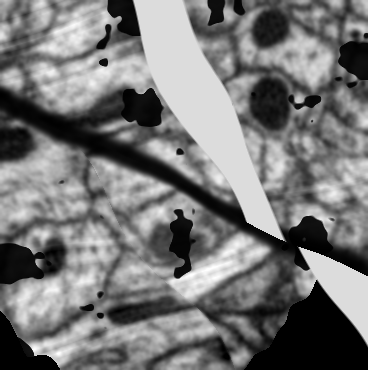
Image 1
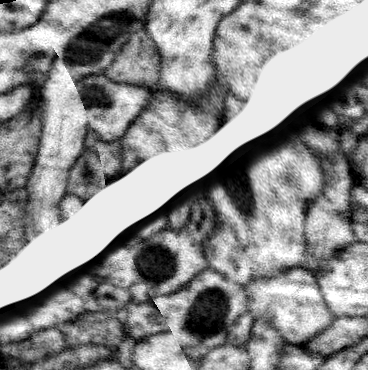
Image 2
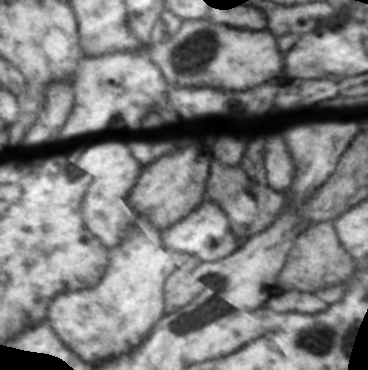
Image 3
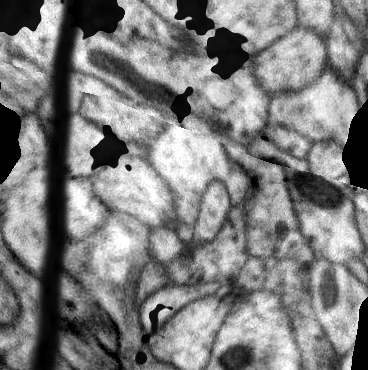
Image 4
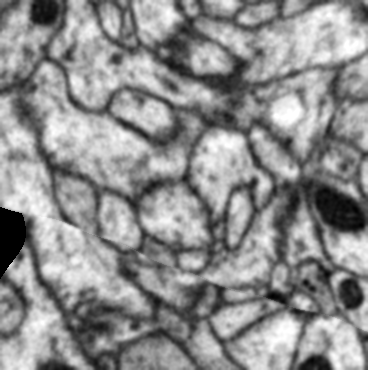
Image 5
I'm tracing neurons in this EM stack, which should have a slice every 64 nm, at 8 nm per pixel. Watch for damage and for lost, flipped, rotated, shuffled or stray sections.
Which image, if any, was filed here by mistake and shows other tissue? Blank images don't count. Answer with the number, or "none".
none

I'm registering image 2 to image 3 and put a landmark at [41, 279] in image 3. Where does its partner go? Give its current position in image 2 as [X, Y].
[263, 18]

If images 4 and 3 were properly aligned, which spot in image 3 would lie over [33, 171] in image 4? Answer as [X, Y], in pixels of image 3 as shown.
[149, 354]

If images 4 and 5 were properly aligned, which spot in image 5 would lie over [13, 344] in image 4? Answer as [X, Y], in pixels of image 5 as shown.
[6, 362]

